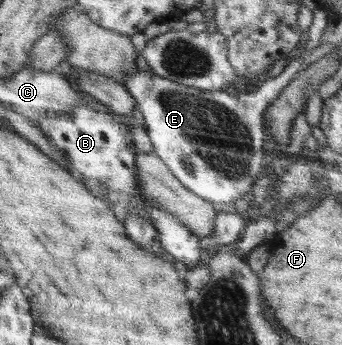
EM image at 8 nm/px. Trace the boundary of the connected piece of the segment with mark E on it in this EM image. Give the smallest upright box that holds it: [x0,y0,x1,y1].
[124,54,305,205]

